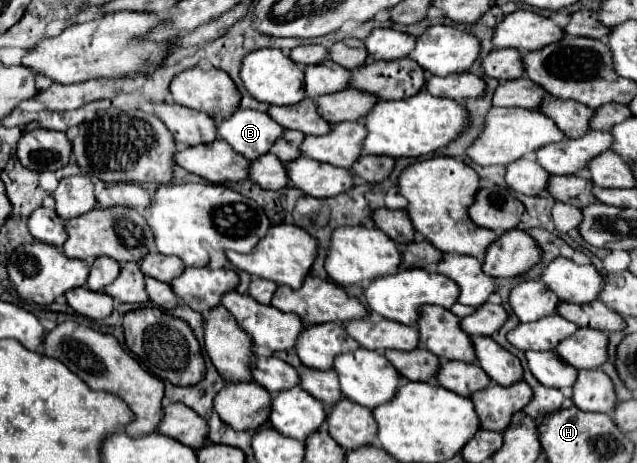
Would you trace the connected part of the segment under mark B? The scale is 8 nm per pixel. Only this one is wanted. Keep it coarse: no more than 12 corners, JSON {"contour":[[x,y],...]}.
{"contour":[[243,108],[217,122],[217,136],[247,160],[269,152],[285,128]]}

